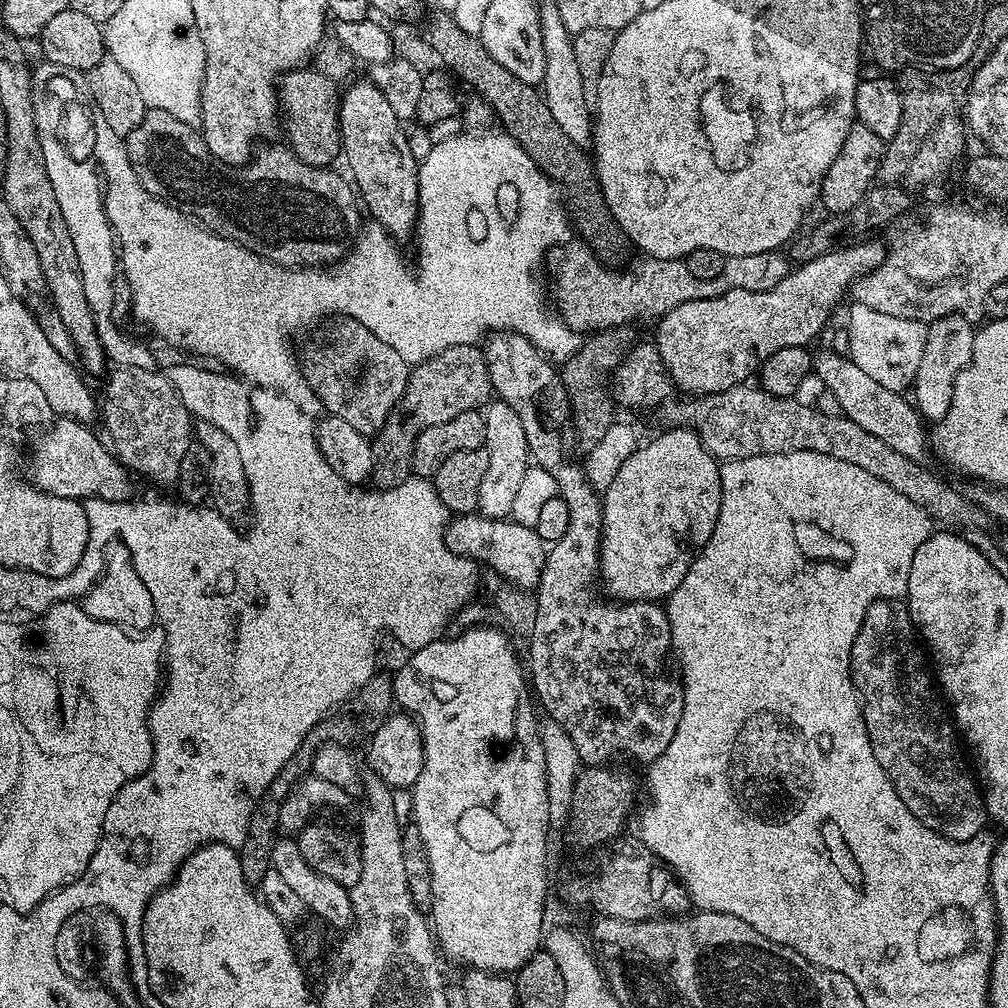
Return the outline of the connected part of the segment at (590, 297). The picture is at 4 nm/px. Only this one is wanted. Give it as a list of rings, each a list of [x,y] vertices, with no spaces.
[[[579,238],[569,239],[551,248],[546,257],[548,276],[552,279],[550,300],[554,312],[564,325],[573,332],[593,334],[607,328],[631,325],[641,316],[644,320],[659,321],[678,306],[695,300],[718,298],[731,290],[770,290],[788,276],[788,260],[777,251],[759,252],[754,255],[734,255],[725,259],[723,270],[715,278],[694,278],[690,270],[679,260],[640,258],[633,268],[625,272],[611,272],[609,265],[601,260]]]

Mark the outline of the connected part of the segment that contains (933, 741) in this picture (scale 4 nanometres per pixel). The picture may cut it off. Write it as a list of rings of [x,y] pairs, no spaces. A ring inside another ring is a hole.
[[[875,600],[868,607],[850,650],[850,670],[852,685],[856,687],[856,694],[860,697],[864,710],[864,721],[874,758],[878,758],[878,766],[882,766],[882,770],[890,778],[898,798],[906,802],[910,814],[914,814],[918,822],[948,840],[969,840],[985,831],[986,809],[981,789],[964,769],[964,760],[956,745],[958,736],[954,731],[953,721],[934,687],[934,676],[926,663],[925,649],[903,603],[896,600]]]

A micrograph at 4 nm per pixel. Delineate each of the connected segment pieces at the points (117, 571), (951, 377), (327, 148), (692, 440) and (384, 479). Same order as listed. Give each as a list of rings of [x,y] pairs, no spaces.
[[[113,540],[105,547],[103,553],[103,571],[82,600],[82,606],[96,620],[103,620],[114,626],[127,626],[134,632],[149,631],[156,622],[156,611],[153,599],[145,586],[145,582],[137,574],[128,544]]]
[[[955,314],[943,316],[928,324],[926,347],[922,350],[922,363],[918,365],[916,383],[910,389],[914,397],[914,407],[925,421],[935,422],[946,418],[952,405],[954,382],[962,369],[972,363],[976,334],[977,329],[973,321],[967,320],[965,316]]]
[[[301,68],[285,72],[278,81],[278,102],[286,116],[287,143],[293,155],[308,165],[329,167],[330,152],[336,146],[336,126],[332,122],[332,110],[340,100],[337,81],[327,78],[317,69]]]
[[[669,427],[664,431],[668,432],[654,437],[649,444],[641,443],[636,451],[630,454],[630,458],[626,458],[626,462],[622,462],[618,474],[614,474],[614,482],[610,482],[610,486],[603,489],[602,492],[603,531],[600,533],[599,540],[598,576],[602,584],[604,580],[604,588],[609,592],[607,595],[620,602],[667,601],[668,597],[672,595],[672,592],[678,590],[682,578],[686,578],[686,574],[690,570],[696,553],[704,547],[705,542],[710,538],[710,534],[714,530],[716,519],[720,513],[720,470],[716,457],[710,455],[704,449],[704,443],[688,428]]]
[[[463,344],[462,346],[452,346],[448,347],[444,351],[440,351],[438,355],[431,356],[428,360],[424,360],[422,363],[415,365],[411,369],[409,374],[408,385],[405,387],[404,393],[402,394],[400,400],[393,407],[392,413],[389,414],[387,422],[381,426],[380,431],[376,433],[374,439],[371,441],[372,452],[373,452],[373,468],[371,472],[371,483],[377,489],[383,490],[385,488],[393,488],[398,486],[404,480],[409,479],[413,475],[412,471],[412,451],[414,450],[414,442],[418,438],[418,434],[422,434],[422,430],[426,430],[430,426],[439,426],[442,422],[450,422],[450,418],[459,418],[462,414],[467,412],[475,413],[477,410],[480,410],[480,407],[487,402],[488,399],[493,399],[494,393],[491,384],[491,374],[490,370],[487,369],[487,360],[485,351],[479,345],[473,344]]]

